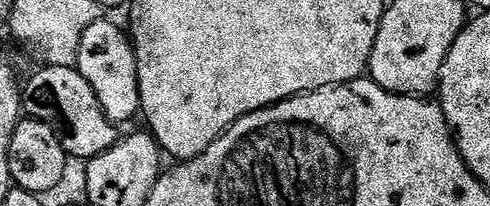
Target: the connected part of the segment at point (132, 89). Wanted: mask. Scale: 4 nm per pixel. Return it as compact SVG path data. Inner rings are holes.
M100 20L97 24L89 24L85 28L85 36L81 36L79 45L79 64L77 69L85 80L89 80L89 88L97 96L103 109L103 115L116 124L130 120L134 114L140 113L139 81L137 80L137 60L135 48L128 31L123 30L115 22Z

